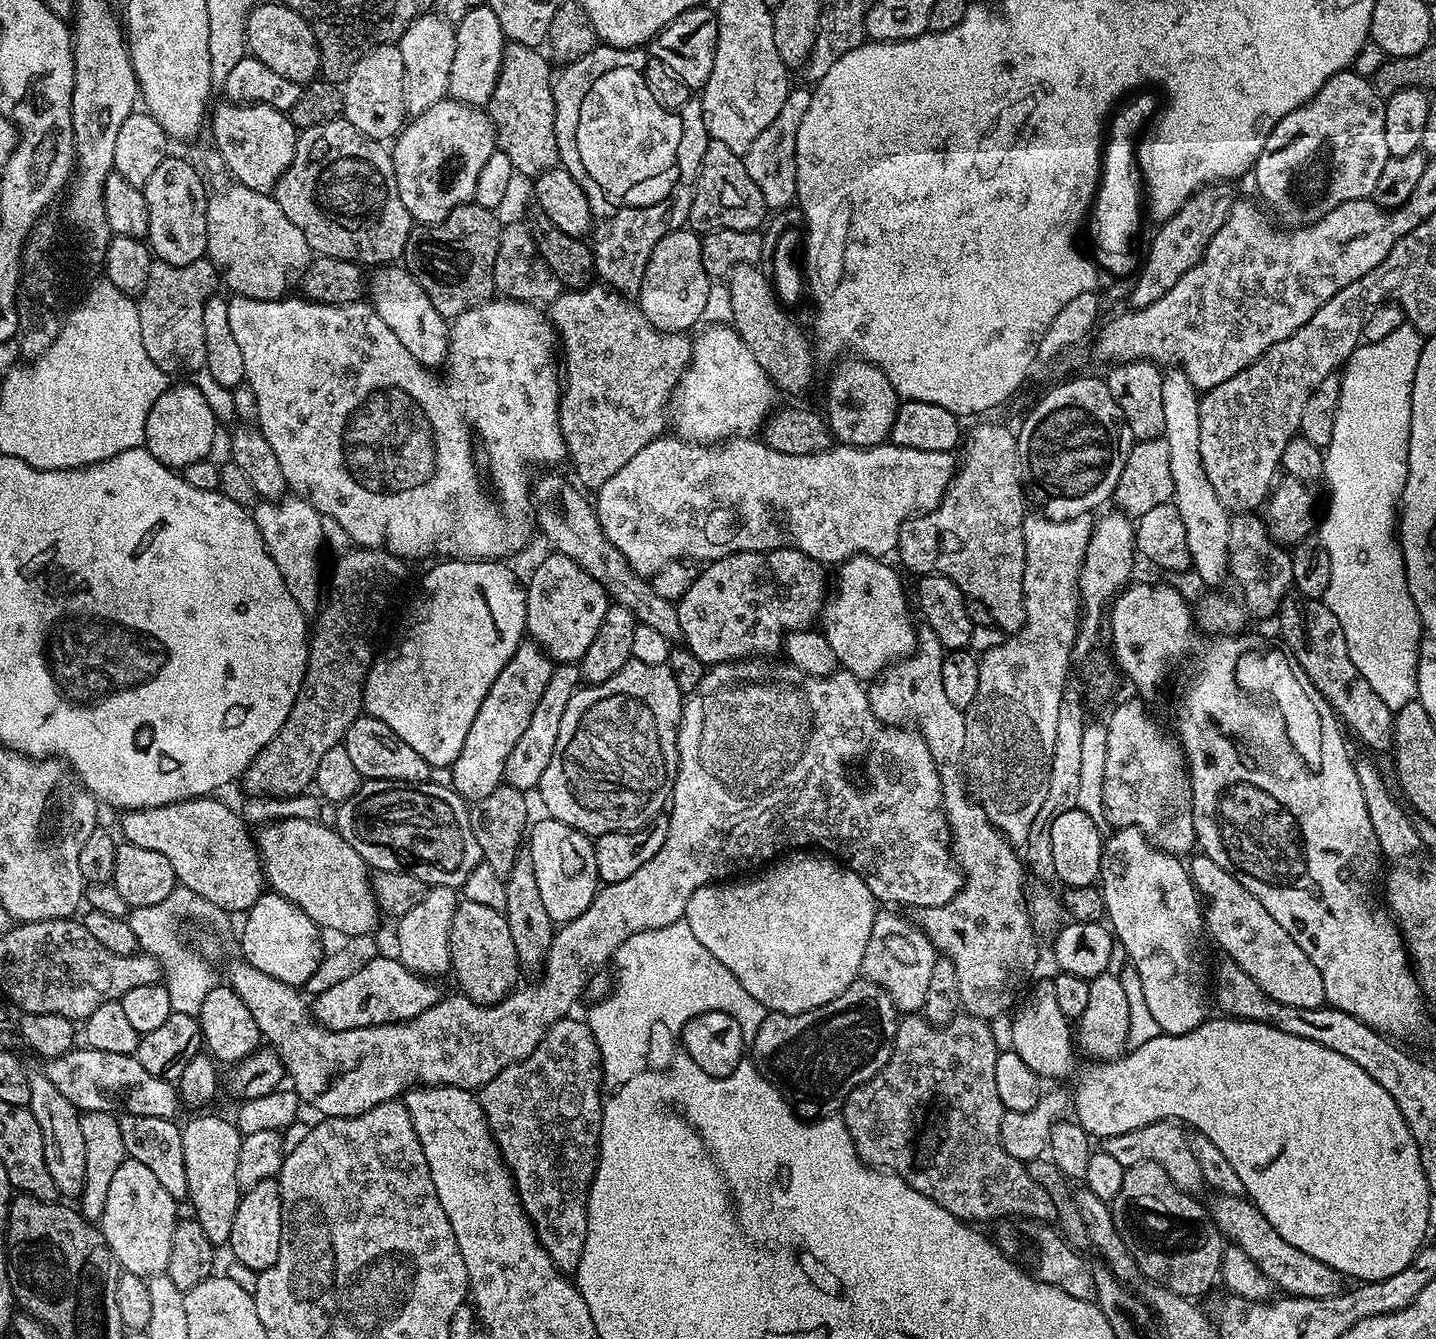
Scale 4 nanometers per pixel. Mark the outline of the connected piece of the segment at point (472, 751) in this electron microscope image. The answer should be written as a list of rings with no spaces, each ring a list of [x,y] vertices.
[[[522,642],[518,650],[514,650],[510,662],[502,666],[502,674],[494,678],[494,686],[490,686],[486,698],[482,698],[482,706],[478,706],[478,714],[474,714],[474,722],[470,722],[466,742],[462,742],[462,750],[458,753],[458,758],[454,758],[450,769],[450,786],[465,802],[486,798],[486,794],[494,794],[494,790],[504,783],[506,758],[510,758],[510,750],[514,750],[518,738],[522,738],[526,726],[530,726],[530,714],[534,714],[538,698],[542,698],[542,690],[546,690],[550,682],[553,667],[553,660],[535,642]]]

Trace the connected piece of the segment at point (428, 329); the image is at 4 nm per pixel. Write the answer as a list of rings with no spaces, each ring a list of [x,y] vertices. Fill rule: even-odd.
[[[380,266],[371,273],[366,284],[366,292],[370,297],[372,308],[394,330],[398,342],[418,358],[418,362],[426,368],[439,369],[448,359],[448,337],[450,335],[449,321],[438,310],[434,310],[434,302],[426,298],[426,290],[403,266]]]

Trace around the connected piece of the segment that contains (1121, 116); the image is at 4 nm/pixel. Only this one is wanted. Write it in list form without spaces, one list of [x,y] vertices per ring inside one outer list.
[[[1137,91],[1128,98],[1133,100],[1125,99],[1115,109],[1106,128],[1106,139],[1102,144],[1100,187],[1096,189],[1096,198],[1086,220],[1086,236],[1088,232],[1089,238],[1092,239],[1091,255],[1095,263],[1107,275],[1109,272],[1112,276],[1131,277],[1142,263],[1141,253],[1136,253],[1136,247],[1140,244],[1140,208],[1142,212],[1146,189],[1144,178],[1140,174],[1138,148],[1135,143],[1132,145],[1132,139],[1135,138],[1136,131],[1151,118],[1152,111],[1153,116],[1157,111],[1156,100],[1148,92],[1151,91]]]

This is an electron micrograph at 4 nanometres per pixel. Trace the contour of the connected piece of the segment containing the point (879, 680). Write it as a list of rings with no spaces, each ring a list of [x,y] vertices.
[[[926,626],[919,629],[918,640],[916,651],[912,655],[885,668],[867,685],[868,701],[873,714],[881,724],[912,725],[924,737],[932,755],[932,761],[936,763],[936,769],[940,775],[940,789],[944,795],[944,813],[948,818],[948,830],[952,834],[950,845],[952,855],[961,861],[976,860],[976,864],[963,865],[964,884],[960,887],[960,893],[942,906],[923,909],[919,913],[918,923],[936,947],[937,953],[954,966],[954,971],[958,974],[961,1009],[967,1015],[991,1022],[1003,1017],[1000,1015],[1017,1003],[1016,998],[1025,988],[1038,962],[1037,943],[1039,941],[1036,933],[1032,931],[1030,904],[1026,896],[1024,900],[1026,865],[1014,845],[992,825],[990,818],[986,818],[986,810],[982,810],[982,806],[976,803],[966,783],[966,777],[962,771],[966,742],[965,709],[953,706],[950,703],[950,697],[946,694],[946,689],[942,686],[942,662],[946,650],[936,640],[934,630]]]

